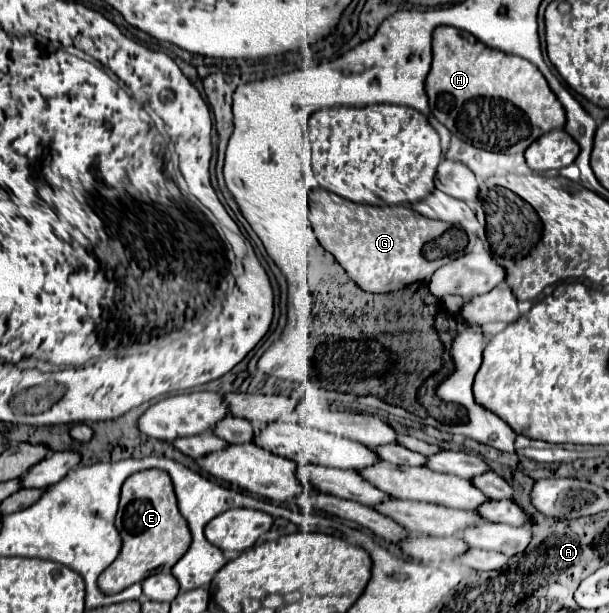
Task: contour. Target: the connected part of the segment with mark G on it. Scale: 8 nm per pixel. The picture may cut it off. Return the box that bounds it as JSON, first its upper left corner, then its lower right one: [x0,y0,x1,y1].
[308,188,450,292]

